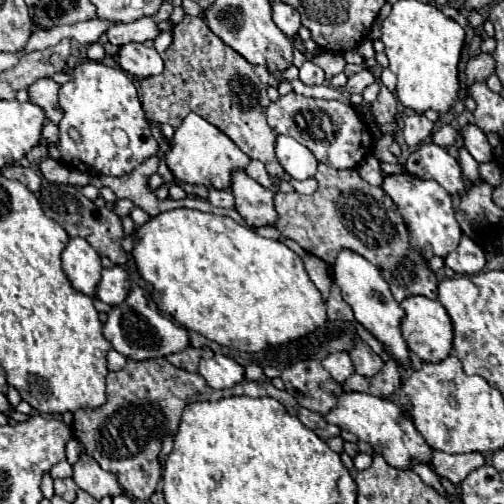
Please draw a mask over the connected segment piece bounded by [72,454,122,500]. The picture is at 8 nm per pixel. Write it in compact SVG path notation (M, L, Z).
M80 454L78 462L72 466L74 468L74 476L72 480L86 490L88 494L92 494L94 498L104 498L104 496L118 496L122 494L122 488L118 484L118 480L114 478L114 474L102 470L98 466L98 462L94 458L90 458L88 454Z

